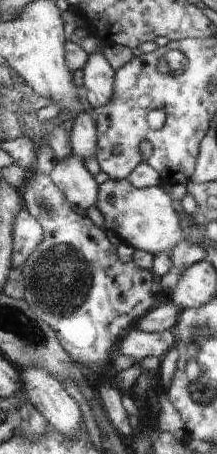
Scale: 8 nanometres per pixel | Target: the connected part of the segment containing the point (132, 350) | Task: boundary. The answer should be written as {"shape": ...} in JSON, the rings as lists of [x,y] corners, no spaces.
{"shape":[[[132,329],[120,341],[117,353],[126,355],[126,357],[134,357],[137,362],[144,357],[150,357],[150,355],[162,359],[163,355],[174,347],[176,340],[174,329],[154,333]]]}

